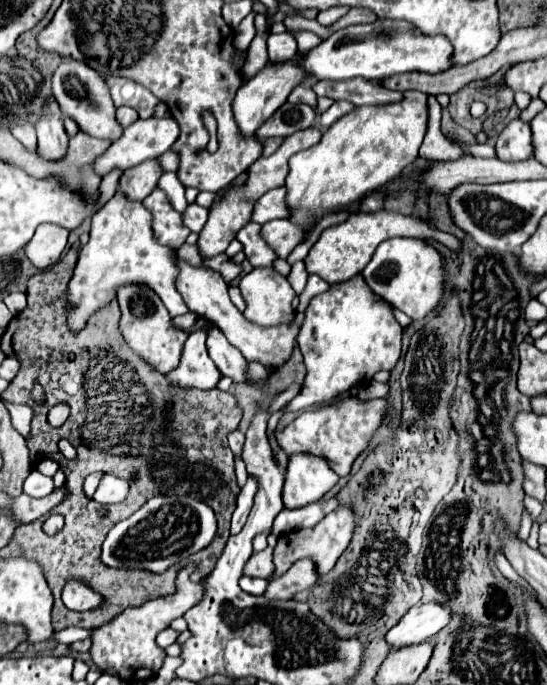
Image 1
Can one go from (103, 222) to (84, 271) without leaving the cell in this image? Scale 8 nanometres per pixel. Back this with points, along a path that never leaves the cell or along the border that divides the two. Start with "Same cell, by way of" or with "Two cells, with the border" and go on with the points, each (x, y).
Same cell, by way of (98, 244)

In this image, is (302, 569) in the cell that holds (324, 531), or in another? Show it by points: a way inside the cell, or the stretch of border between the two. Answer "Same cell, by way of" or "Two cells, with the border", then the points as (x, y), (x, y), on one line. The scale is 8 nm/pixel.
Two cells, with the border (272, 579), (280, 578), (289, 571), (289, 568), (297, 560), (305, 558), (310, 558), (315, 563), (315, 570), (318, 571), (320, 577)

